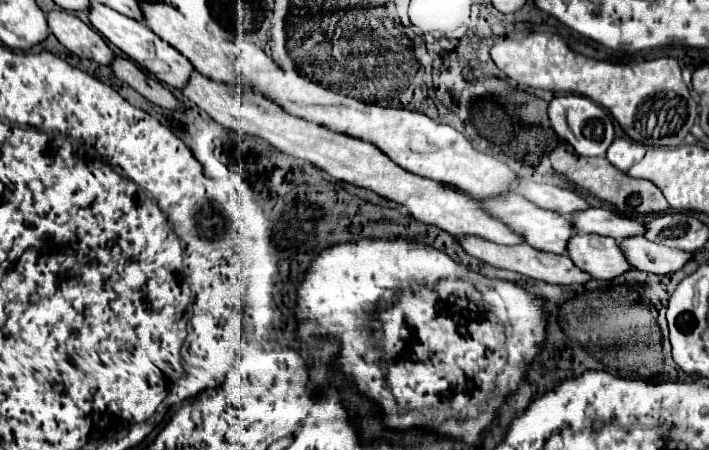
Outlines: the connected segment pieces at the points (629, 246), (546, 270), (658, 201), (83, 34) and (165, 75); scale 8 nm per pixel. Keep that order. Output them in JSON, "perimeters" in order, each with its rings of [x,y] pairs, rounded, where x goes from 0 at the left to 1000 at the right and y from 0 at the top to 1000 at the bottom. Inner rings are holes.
{"perimeters":[[[[883,527],[872,540],[880,553],[880,571],[891,580],[891,593],[925,611],[939,611],[962,598],[962,589],[976,571],[976,562],[945,553],[928,540],[920,540],[908,527]]],[[[640,527],[640,531],[643,531],[643,536],[649,540],[649,549],[652,549],[660,567],[666,567],[666,571],[671,571],[671,576],[677,576],[677,580],[694,589],[694,593],[728,602],[728,607],[736,607],[736,611],[750,616],[750,620],[759,620],[759,624],[770,624],[770,629],[781,629],[781,633],[810,633],[810,629],[827,629],[827,624],[835,620],[829,607],[818,602],[818,598],[804,580],[801,567],[767,562],[767,558],[762,558],[762,553],[748,549],[745,540],[739,540],[739,544],[694,544],[694,540],[688,540],[688,536],[677,536],[677,527]]],[[[790,318],[779,340],[776,340],[776,362],[784,376],[784,384],[795,389],[798,398],[804,398],[807,407],[829,420],[835,433],[841,433],[843,442],[852,442],[858,451],[863,451],[866,460],[872,460],[880,478],[886,482],[897,482],[897,478],[922,478],[922,473],[939,473],[945,464],[942,447],[937,442],[937,433],[931,429],[931,420],[911,402],[911,398],[894,398],[872,376],[866,376],[855,349],[818,349],[807,322],[801,318]]],[[[71,24],[65,38],[68,38],[71,69],[96,113],[150,149],[155,149],[158,136],[164,131],[164,118],[152,104],[144,78],[135,73],[135,64],[124,60],[110,38],[93,24]]],[[[135,2],[127,16],[127,47],[158,100],[164,100],[172,118],[178,118],[189,140],[195,140],[200,153],[206,153],[212,167],[217,167],[223,180],[228,180],[245,198],[254,198],[254,189],[265,189],[265,171],[271,171],[271,153],[274,153],[271,140],[251,109],[243,109],[243,100],[237,100],[234,91],[226,91],[226,82],[220,82],[220,73],[212,73],[212,64],[206,56],[169,33],[166,24],[161,24],[150,11],[138,11]]]]}

